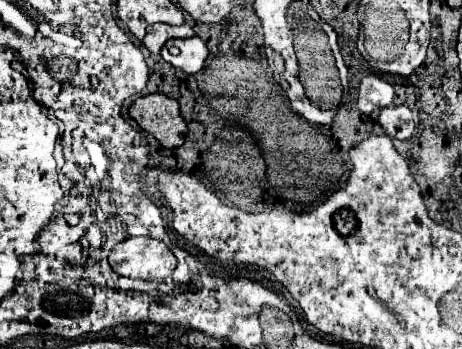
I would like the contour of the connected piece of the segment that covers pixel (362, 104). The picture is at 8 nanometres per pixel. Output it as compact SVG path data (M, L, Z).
M366 75L358 89L358 109L366 115L388 107L394 101L394 87L378 75Z

